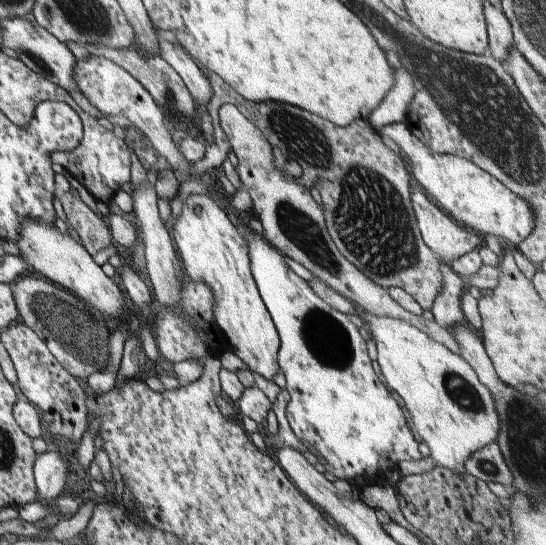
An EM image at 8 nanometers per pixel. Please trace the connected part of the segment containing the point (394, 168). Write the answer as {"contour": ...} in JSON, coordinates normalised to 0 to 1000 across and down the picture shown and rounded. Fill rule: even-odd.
{"contour":[[[386,130],[375,132],[375,136],[388,161],[388,174],[377,196],[381,207],[386,209],[392,231],[390,257],[394,259],[394,264],[386,264],[379,272],[375,290],[386,294],[383,301],[390,301],[390,310],[396,308],[394,305],[408,301],[412,283],[423,275],[419,255],[403,229],[399,202],[410,191],[432,193],[434,198],[449,206],[451,215],[495,261],[500,270],[505,306],[515,306],[522,297],[522,286],[511,286],[511,279],[526,279],[555,308],[555,319],[537,330],[564,347],[571,341],[584,343],[588,363],[592,363],[592,382],[595,382],[597,417],[625,466],[687,521],[707,530],[738,528],[767,556],[775,569],[789,569],[795,550],[813,527],[813,510],[806,490],[808,477],[778,448],[773,429],[767,426],[749,354],[753,319],[745,316],[731,281],[723,281],[698,259],[694,244],[676,220],[654,218],[634,233],[617,231],[577,207],[535,191],[452,183],[429,167],[427,160],[421,160],[399,136]]]}

